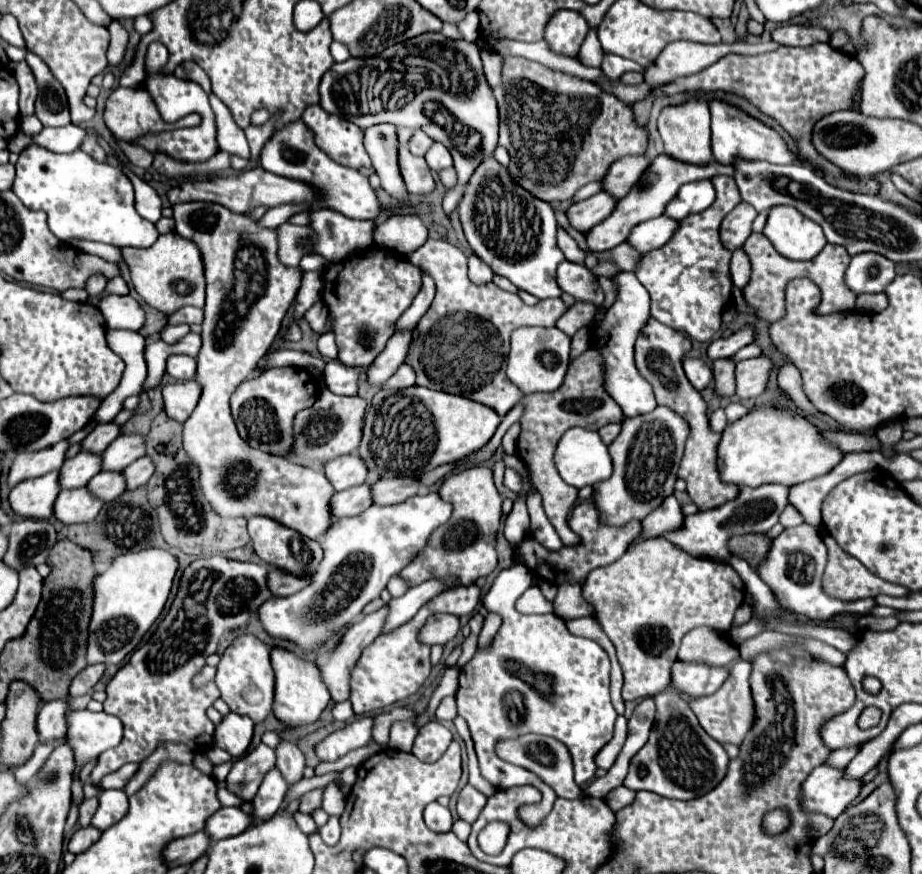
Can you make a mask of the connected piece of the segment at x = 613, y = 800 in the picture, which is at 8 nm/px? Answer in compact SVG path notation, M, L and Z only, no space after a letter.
M620 785L618 789L612 789L612 791L606 795L604 801L608 803L608 807L610 807L612 811L618 811L618 809L630 805L630 803L634 801L634 797L636 797L636 791L632 791L632 789Z

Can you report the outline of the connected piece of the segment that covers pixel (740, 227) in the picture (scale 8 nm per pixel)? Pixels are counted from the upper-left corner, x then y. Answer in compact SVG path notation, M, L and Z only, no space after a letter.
M744 201L738 203L736 209L730 211L730 215L726 215L720 225L722 243L728 249L736 249L736 247L744 245L744 241L752 233L752 223L754 223L756 215L758 215L758 211L752 209L748 203L744 203Z

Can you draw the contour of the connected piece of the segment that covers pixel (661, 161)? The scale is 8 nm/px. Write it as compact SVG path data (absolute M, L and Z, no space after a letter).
M662 153L658 155L650 167L642 173L642 177L638 179L638 183L630 189L628 195L624 195L614 211L610 213L610 217L606 217L602 223L598 223L596 227L592 227L588 233L586 233L586 243L592 251L600 251L600 249L612 249L614 245L620 245L630 229L646 219L654 219L658 215L664 213L664 207L666 203L674 197L674 193L678 193L680 185L684 183L690 183L690 181L700 181L700 179L710 179L714 175L732 175L734 173L734 167L732 165L722 165L718 161L710 161L708 165L694 165L694 163L686 163L686 161L678 161L674 157L670 157L668 153Z

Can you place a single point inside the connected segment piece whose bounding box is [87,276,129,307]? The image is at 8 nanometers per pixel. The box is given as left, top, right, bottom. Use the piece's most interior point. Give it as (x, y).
(117, 285)

